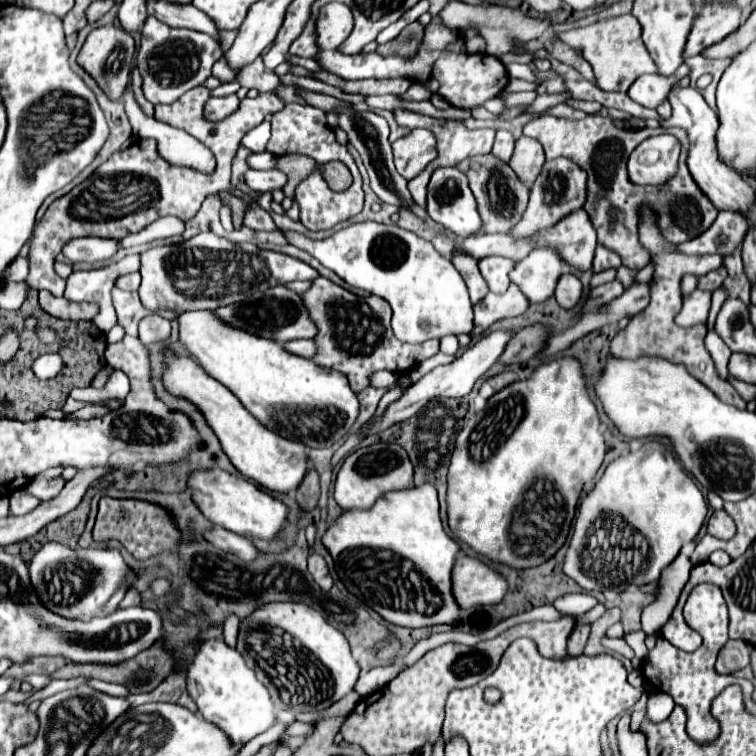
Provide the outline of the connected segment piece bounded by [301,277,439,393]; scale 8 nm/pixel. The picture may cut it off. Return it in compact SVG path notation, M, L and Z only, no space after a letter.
M317 277L311 281L311 287L301 293L301 299L305 309L309 309L313 323L317 325L317 337L313 339L317 345L317 353L313 355L313 361L321 367L341 371L349 379L349 385L355 393L371 385L371 375L375 371L407 373L423 359L439 351L437 339L425 341L421 345L397 341L391 331L391 307L377 295L357 297L347 289L335 285L333 281Z

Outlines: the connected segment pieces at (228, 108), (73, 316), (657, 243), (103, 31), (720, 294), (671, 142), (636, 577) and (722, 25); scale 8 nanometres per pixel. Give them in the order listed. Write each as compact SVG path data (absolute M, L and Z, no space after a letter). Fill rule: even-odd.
M237 95L211 97L211 101L207 101L207 105L205 105L205 117L209 117L211 121L219 121L219 119L231 115L239 107L239 101L241 99Z
M39 291L39 305L45 313L69 321L91 321L99 311L97 305L93 303L71 302L63 297L57 299L49 291Z
M641 209L641 243L651 251L651 259L655 261L655 275L653 275L653 285L651 285L651 303L647 305L645 311L635 315L631 323L619 331L613 341L611 341L611 353L615 357L625 357L625 359L639 359L643 355L647 357L661 357L671 363L685 365L689 373L695 375L697 381L707 385L721 401L735 405L739 409L745 409L745 399L737 393L733 385L723 381L715 369L715 363L709 355L709 351L703 345L707 325L699 323L693 327L679 327L675 325L675 315L681 311L683 305L683 296L681 294L681 280L685 273L693 275L705 275L709 271L715 270L723 265L723 257L717 255L701 255L701 257L689 257L681 255L673 249L671 243L661 239L661 233L657 229L653 213L649 209Z
M107 23L107 25L101 25L101 27L95 27L77 61L95 77L95 81L99 83L99 87L111 97L111 99L117 99L123 95L125 87L129 85L129 77L131 77L131 63L133 63L133 57L135 57L135 41L133 37L121 29L121 25L117 23Z
M719 287L715 293L713 293L713 303L711 303L711 313L709 313L709 319L707 319L707 325L711 327L713 325L713 321L715 321L715 317L717 317L717 313L719 313L719 309L721 309L721 305L723 305L723 301L725 301L725 291L723 291L723 287Z
M673 135L645 139L629 157L629 179L637 185L657 185L671 179L677 171L679 141Z
M651 439L643 443L639 451L611 461L603 477L593 485L587 497L583 497L567 547L563 573L587 591L601 591L609 585L641 587L653 583L679 555L683 543L697 537L705 517L707 501L699 487L685 473L675 455L659 441ZM613 517L617 517L615 525L619 527L619 535L613 535Z
M717 1L717 5L715 3L707 5L701 11L701 17L693 21L683 55L685 57L697 55L703 49L723 41L729 33L733 33L741 25L739 17L741 17L741 9L737 7L723 5L721 1Z

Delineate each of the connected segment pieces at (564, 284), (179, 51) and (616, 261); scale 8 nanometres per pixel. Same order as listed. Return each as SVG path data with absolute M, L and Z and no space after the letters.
M563 273L559 283L557 283L555 297L557 297L557 303L563 309L573 309L575 305L581 303L581 297L583 297L581 281L575 275L571 275L571 273Z
M153 15L145 19L141 33L143 39L137 55L137 67L143 75L145 97L151 103L173 103L189 89L205 83L205 79L211 75L213 63L223 55L219 53L221 45L213 41L213 37L199 31L173 29Z
M597 245L595 249L595 259L593 259L593 271L605 271L609 267L619 267L621 265L621 257L617 257L617 253L605 249L603 245Z

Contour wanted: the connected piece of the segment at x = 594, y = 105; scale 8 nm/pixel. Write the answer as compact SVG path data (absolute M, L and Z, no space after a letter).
M569 99L566 104L573 109L584 111L586 114L596 114L602 109L602 105L597 102Z

